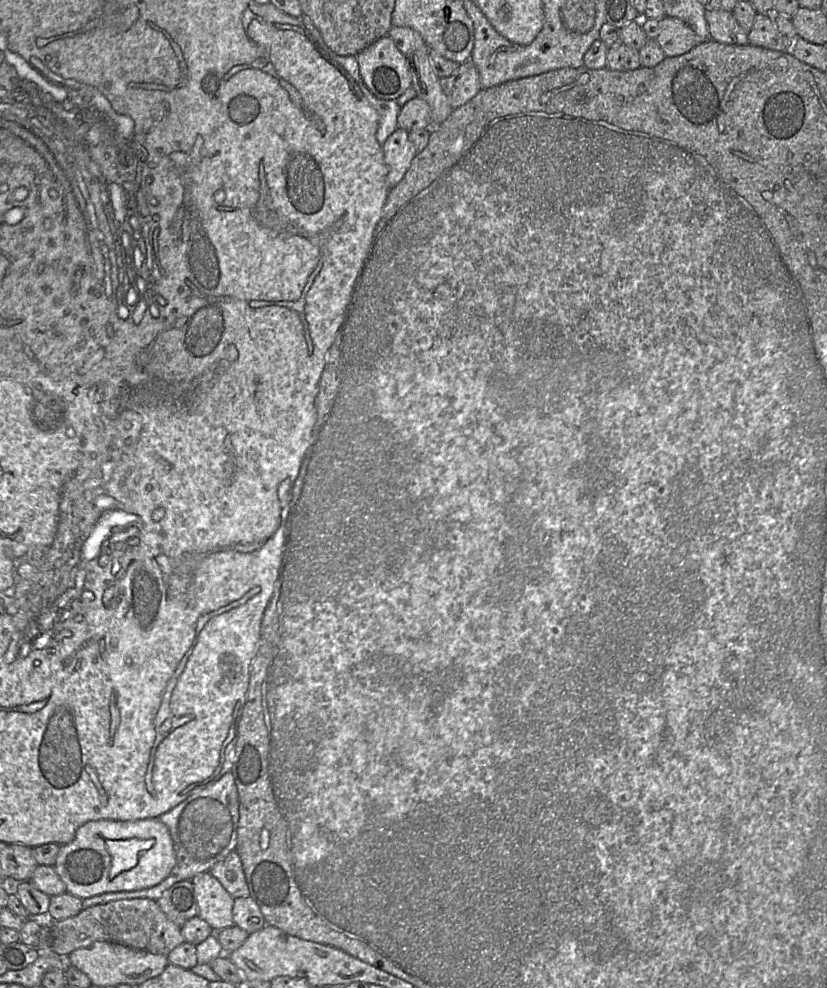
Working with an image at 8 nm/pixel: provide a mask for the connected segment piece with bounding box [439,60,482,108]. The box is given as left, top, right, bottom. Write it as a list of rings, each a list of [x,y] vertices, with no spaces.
[[[470,60],[461,63],[453,74],[440,78],[439,81],[453,108],[465,104],[482,89],[480,87],[479,73]]]

